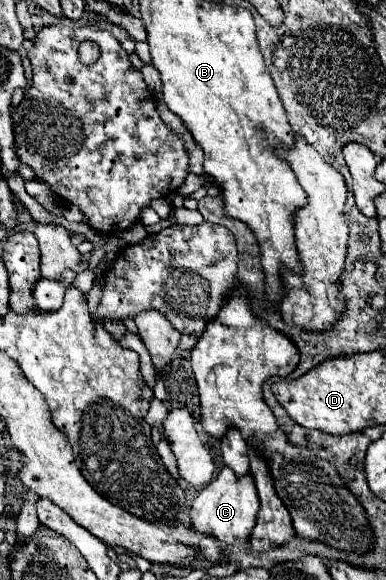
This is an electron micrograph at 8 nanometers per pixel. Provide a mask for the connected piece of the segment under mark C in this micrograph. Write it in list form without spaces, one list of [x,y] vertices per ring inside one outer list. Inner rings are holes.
[[[223,467],[221,473],[205,489],[199,491],[189,513],[193,527],[199,533],[213,535],[223,543],[247,545],[247,539],[255,525],[257,511],[259,511],[259,495],[255,495],[255,483],[251,483],[251,473],[237,477],[229,467]]]

